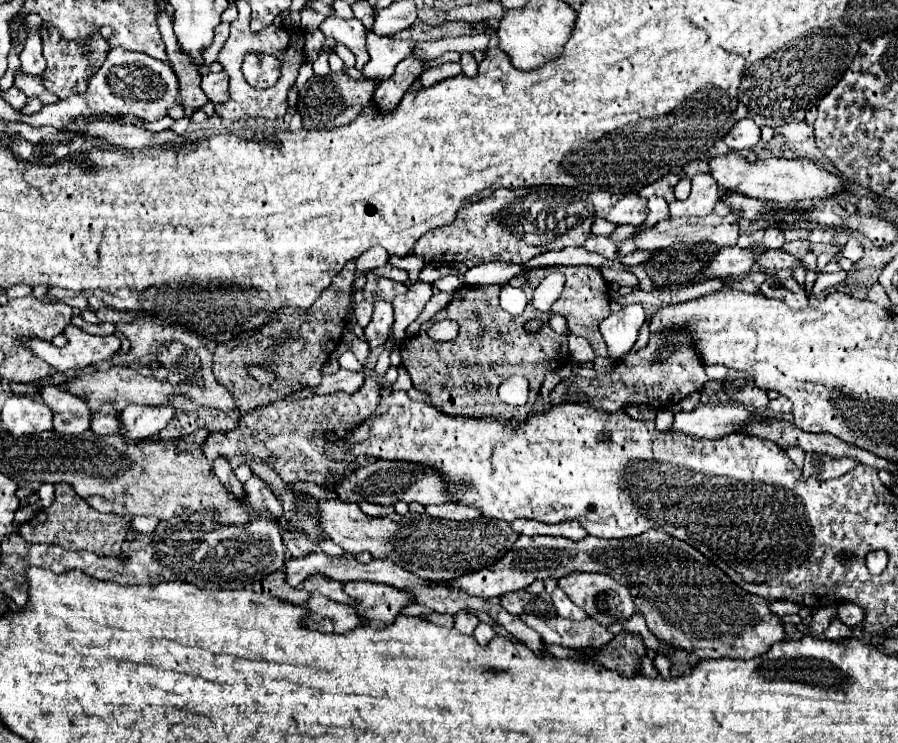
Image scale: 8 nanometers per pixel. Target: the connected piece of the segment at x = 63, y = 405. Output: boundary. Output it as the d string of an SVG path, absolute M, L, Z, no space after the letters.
M52 384L40 388L40 394L42 394L44 402L56 414L56 420L54 420L56 432L76 436L76 434L90 430L92 410L88 408L86 398L80 398L80 396L66 392L66 390L52 386Z

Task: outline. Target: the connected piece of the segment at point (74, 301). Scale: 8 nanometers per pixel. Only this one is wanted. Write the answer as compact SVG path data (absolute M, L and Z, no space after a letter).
M78 296L75 298L57 299L57 302L69 305L72 308L78 308L81 311L90 310L90 311L96 313L96 311L90 307L87 298L85 298L83 296Z

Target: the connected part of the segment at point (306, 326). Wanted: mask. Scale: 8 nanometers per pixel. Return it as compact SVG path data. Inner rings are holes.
M356 260L348 262L340 276L332 280L328 286L328 292L312 304L308 310L294 310L284 308L284 314L276 316L270 324L270 328L252 330L246 338L234 338L230 342L220 342L214 350L214 376L224 384L240 408L242 414L250 412L256 406L264 406L268 402L280 400L286 394L300 390L304 386L318 386L320 384L320 368L324 362L316 360L328 360L328 354L340 344L344 330L348 328L352 320L352 304L354 304L354 278L356 278ZM248 360L272 360L268 364L274 368L278 380L276 384L260 384L256 382L244 366Z

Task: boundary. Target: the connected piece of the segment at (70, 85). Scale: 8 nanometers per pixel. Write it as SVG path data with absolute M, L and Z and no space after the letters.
M48 30L42 32L42 44L44 44L44 58L48 62L44 74L42 74L42 82L46 86L46 90L54 92L58 98L68 98L74 94L84 94L89 79L105 62L107 54L110 50L106 40L98 34L94 34L90 40L91 59L84 58L82 48L76 48L74 44L64 44L64 40L60 40L56 30Z

